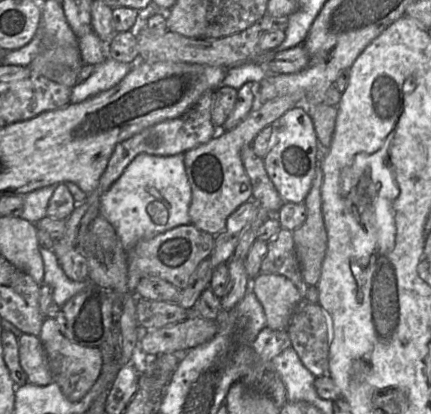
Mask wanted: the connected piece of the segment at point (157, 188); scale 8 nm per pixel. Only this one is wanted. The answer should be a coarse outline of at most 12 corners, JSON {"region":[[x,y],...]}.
{"region":[[183,153],[138,154],[99,212],[141,279],[134,246],[190,224]]}

